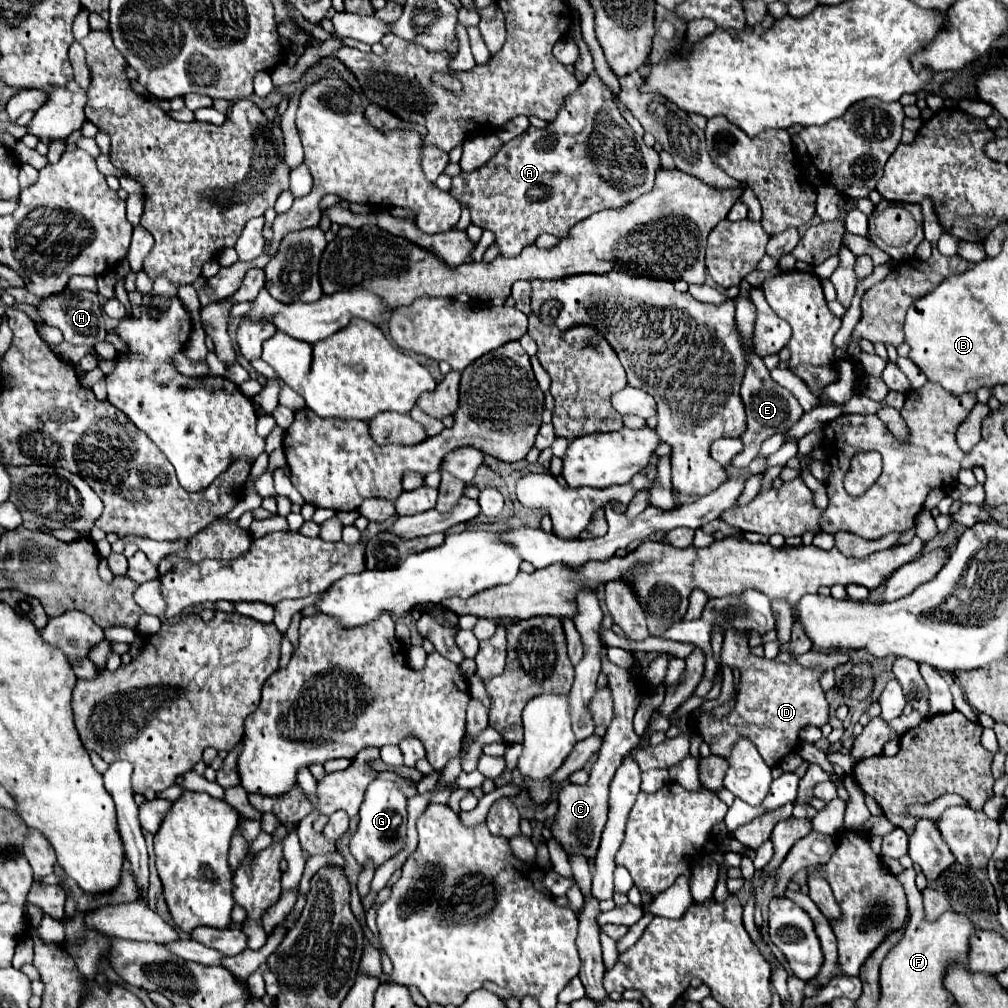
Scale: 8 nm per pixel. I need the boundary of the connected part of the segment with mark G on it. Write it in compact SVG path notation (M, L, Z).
M376 779L374 783L368 785L364 803L360 807L358 831L350 839L350 851L362 867L372 863L372 867L378 869L406 847L406 821L408 821L406 807L408 807L408 799L398 789L396 783L386 783Z

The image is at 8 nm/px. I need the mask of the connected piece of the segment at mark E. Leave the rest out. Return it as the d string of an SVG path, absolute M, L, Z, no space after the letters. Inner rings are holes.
M750 347L750 351L746 351L746 361L748 361L748 365L746 365L746 373L742 379L742 389L740 389L740 397L742 397L744 407L746 407L746 423L748 423L746 431L740 435L740 441L744 445L744 449L742 449L744 465L756 457L756 453L760 451L762 443L768 437L772 437L774 433L790 429L804 413L800 403L796 401L796 397L770 377L762 357L756 355L752 347Z

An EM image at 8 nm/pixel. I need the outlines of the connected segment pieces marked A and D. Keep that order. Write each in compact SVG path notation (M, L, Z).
M596 73L588 75L586 83L576 93L566 97L558 117L548 127L528 127L520 137L504 143L500 151L480 169L460 173L452 179L450 193L464 201L472 213L472 223L490 229L496 235L500 253L506 257L518 255L526 245L532 245L540 233L564 237L578 221L602 209L618 209L638 199L654 185L654 173L660 167L660 155L648 147L640 135L632 131L626 119L614 105L612 91L600 81Z
M726 629L724 631L724 645L720 653L720 665L738 667L740 669L740 689L738 689L738 701L734 711L726 719L712 719L708 713L696 715L696 731L704 737L704 741L710 745L711 752L720 757L728 757L730 749L740 737L748 737L756 749L760 751L766 765L776 767L788 753L792 753L798 747L798 733L804 725L826 725L828 723L828 705L826 705L826 693L820 687L820 677L824 675L822 669L808 669L802 665L782 665L776 661L760 659L750 655L748 639L745 637L748 631L744 629Z

